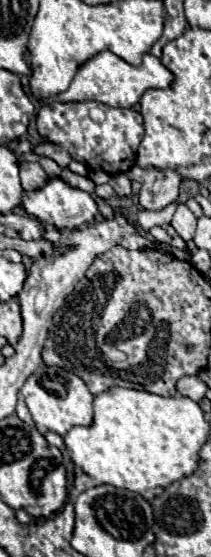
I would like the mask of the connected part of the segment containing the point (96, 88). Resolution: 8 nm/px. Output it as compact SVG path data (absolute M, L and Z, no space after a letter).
M102 51L80 67L70 89L60 93L56 99L58 101L100 101L110 107L134 107L140 101L144 91L166 89L172 85L172 81L174 81L174 75L162 65L158 57L152 57L150 53L144 55L142 65L134 67L124 59L120 59L118 55L114 55L112 51Z

